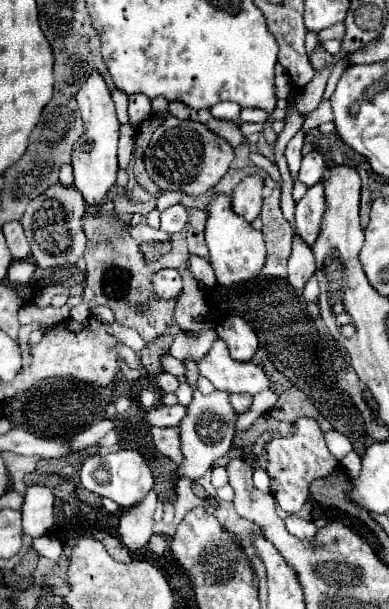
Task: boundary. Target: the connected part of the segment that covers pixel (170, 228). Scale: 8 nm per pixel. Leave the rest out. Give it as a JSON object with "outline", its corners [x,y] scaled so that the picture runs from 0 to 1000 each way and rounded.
{"outline":[[[458,333],[458,337],[442,337],[432,343],[422,343],[411,350],[411,376],[432,386],[442,383],[458,383],[468,376],[478,376],[478,366],[483,366],[483,350],[478,350],[478,337]]]}

